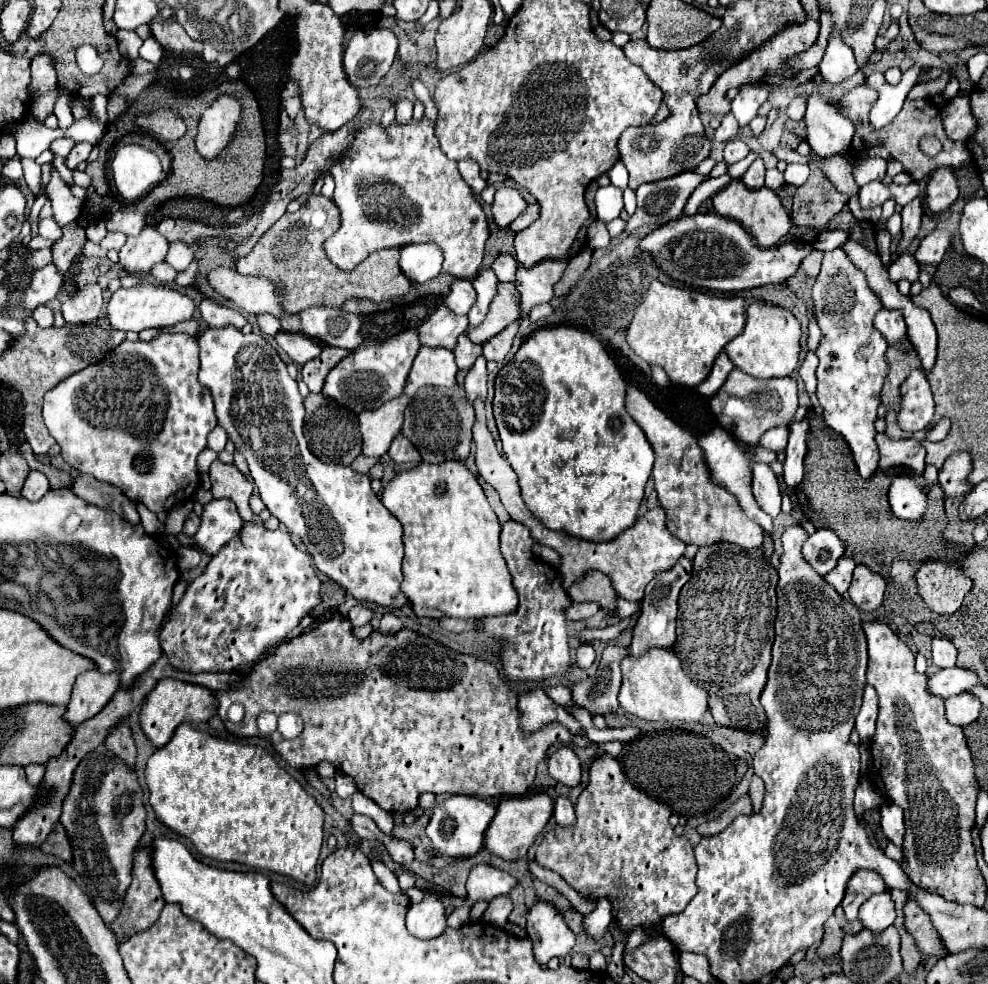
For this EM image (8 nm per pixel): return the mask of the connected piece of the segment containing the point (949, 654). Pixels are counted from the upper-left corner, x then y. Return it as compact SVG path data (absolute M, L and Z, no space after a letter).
M933 638L933 664L937 668L951 668L955 666L957 648L947 638Z

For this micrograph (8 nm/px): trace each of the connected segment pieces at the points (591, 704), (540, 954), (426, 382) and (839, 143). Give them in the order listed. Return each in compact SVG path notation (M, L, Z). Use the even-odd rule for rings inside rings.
M607 646L599 660L599 666L591 672L585 682L577 682L571 686L573 700L595 714L611 714L617 710L617 694L621 688L621 672L619 664L627 656L627 648L623 646Z
M545 900L535 902L529 910L527 936L541 966L547 966L551 958L563 958L575 944L575 934L567 928L559 910Z
M421 346L413 362L413 368L407 376L405 394L415 396L415 392L423 386L453 388L457 384L457 372L459 368L451 350Z
M815 92L807 100L805 126L807 126L805 140L809 142L811 150L821 158L849 152L855 128L851 120L841 116L819 92Z

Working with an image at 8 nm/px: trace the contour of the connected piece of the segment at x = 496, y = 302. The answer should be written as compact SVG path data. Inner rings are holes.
M513 282L499 284L497 296L489 304L485 320L477 328L467 330L467 336L471 338L471 342L483 344L519 318L523 318L523 312L519 312L519 290Z

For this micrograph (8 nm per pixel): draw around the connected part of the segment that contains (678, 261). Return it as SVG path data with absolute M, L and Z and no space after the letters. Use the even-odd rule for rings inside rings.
M695 214L671 220L639 240L641 252L651 254L669 278L693 288L737 292L765 284L779 284L793 276L801 260L813 250L809 244L785 242L777 248L757 248L753 238L735 222L717 214Z

